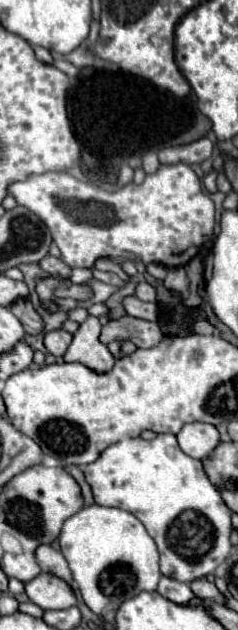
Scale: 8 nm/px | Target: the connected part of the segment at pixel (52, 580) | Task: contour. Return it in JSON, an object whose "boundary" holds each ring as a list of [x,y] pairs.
{"boundary":[[[41,573],[25,585],[27,597],[39,605],[43,611],[49,609],[69,609],[77,603],[73,589],[59,577],[51,573]]]}

